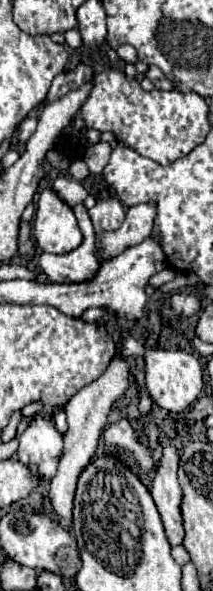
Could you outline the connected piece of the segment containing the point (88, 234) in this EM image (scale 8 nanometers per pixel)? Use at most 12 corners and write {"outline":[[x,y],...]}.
{"outline":[[84,203],[72,211],[84,241],[64,255],[40,255],[52,283],[80,283],[100,267],[96,231]]}

